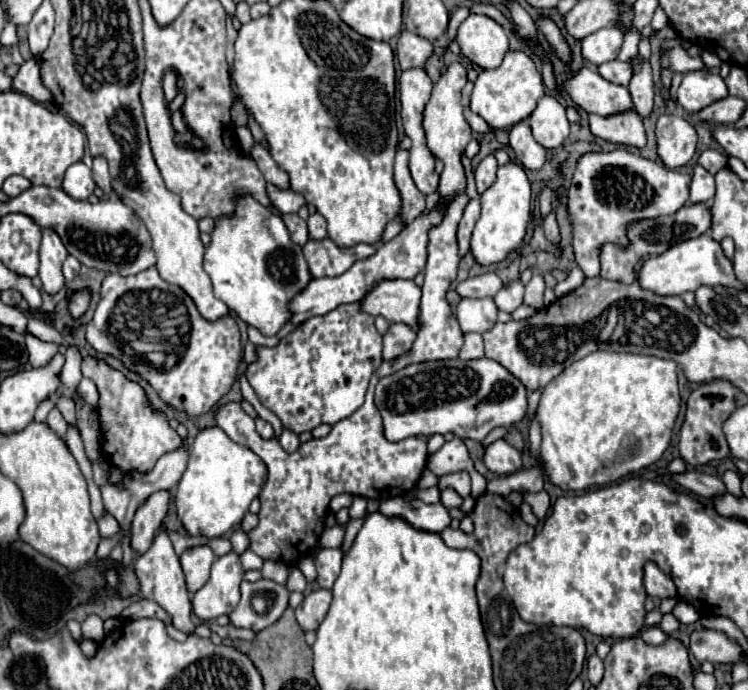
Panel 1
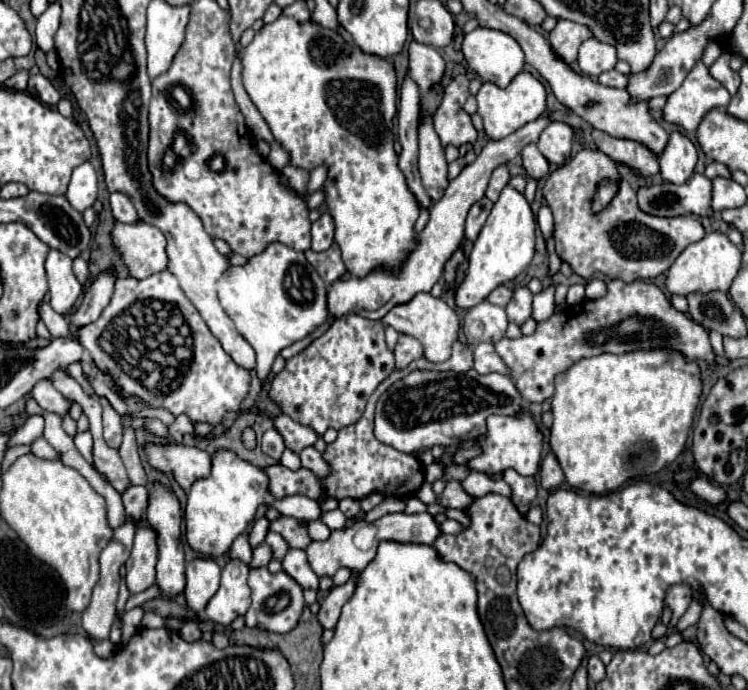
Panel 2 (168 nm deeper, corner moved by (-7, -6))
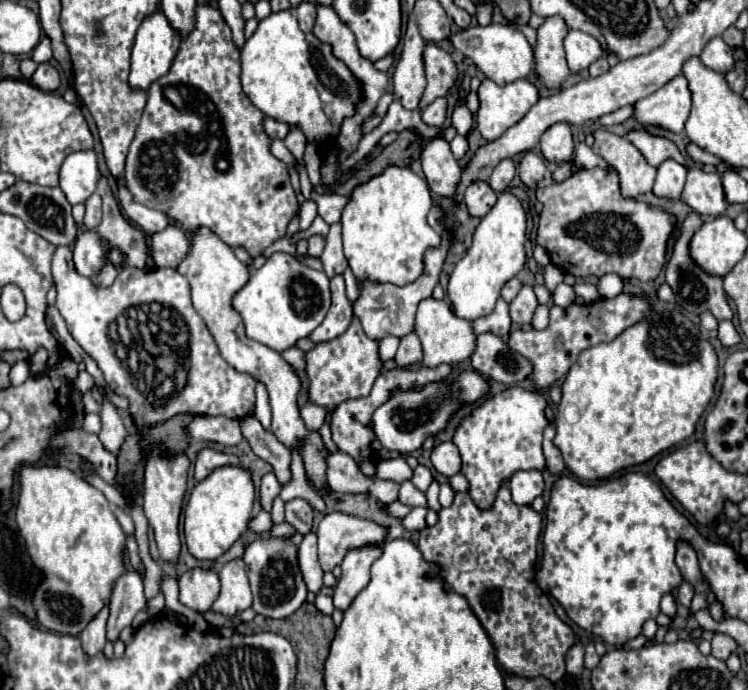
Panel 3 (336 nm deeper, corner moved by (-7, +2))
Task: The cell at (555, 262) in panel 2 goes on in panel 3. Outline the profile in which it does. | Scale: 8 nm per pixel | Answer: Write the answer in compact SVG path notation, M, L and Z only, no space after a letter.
M546 265L546 269L544 269L544 285L548 287L548 291L552 294L552 291L556 289L556 285L558 283L562 283L562 279L564 279L564 273L562 273L562 269L560 267L556 267L556 265Z

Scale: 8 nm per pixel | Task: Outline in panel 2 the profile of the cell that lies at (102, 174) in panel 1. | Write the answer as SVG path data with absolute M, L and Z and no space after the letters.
M112 193L110 207L112 207L116 221L120 221L120 223L138 223L140 221L136 207L132 205L132 201L124 193Z

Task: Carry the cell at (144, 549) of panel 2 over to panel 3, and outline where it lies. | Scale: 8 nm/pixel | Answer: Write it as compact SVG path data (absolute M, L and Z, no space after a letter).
M126 571L114 583L110 597L110 619L108 619L108 639L116 641L124 627L130 627L134 615L146 609L146 597L142 587L142 575L138 571Z

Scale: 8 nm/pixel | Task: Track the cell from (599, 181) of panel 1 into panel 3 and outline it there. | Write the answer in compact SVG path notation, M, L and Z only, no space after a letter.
M700 167L688 171L688 179L682 191L682 201L700 215L718 217L726 209L724 189L718 173L706 173Z

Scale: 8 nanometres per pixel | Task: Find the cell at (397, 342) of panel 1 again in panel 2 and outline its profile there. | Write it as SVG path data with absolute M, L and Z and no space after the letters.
M400 335L398 345L394 349L394 357L396 357L396 369L408 367L412 361L422 357L422 345L420 345L420 341L410 337L410 335Z

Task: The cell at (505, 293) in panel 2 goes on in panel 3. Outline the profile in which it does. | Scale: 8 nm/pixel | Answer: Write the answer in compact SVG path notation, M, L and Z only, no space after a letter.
M514 277L514 279L510 279L510 281L502 287L502 299L510 303L510 301L516 297L516 293L520 291L520 287L522 287L522 283L520 283L516 277Z

